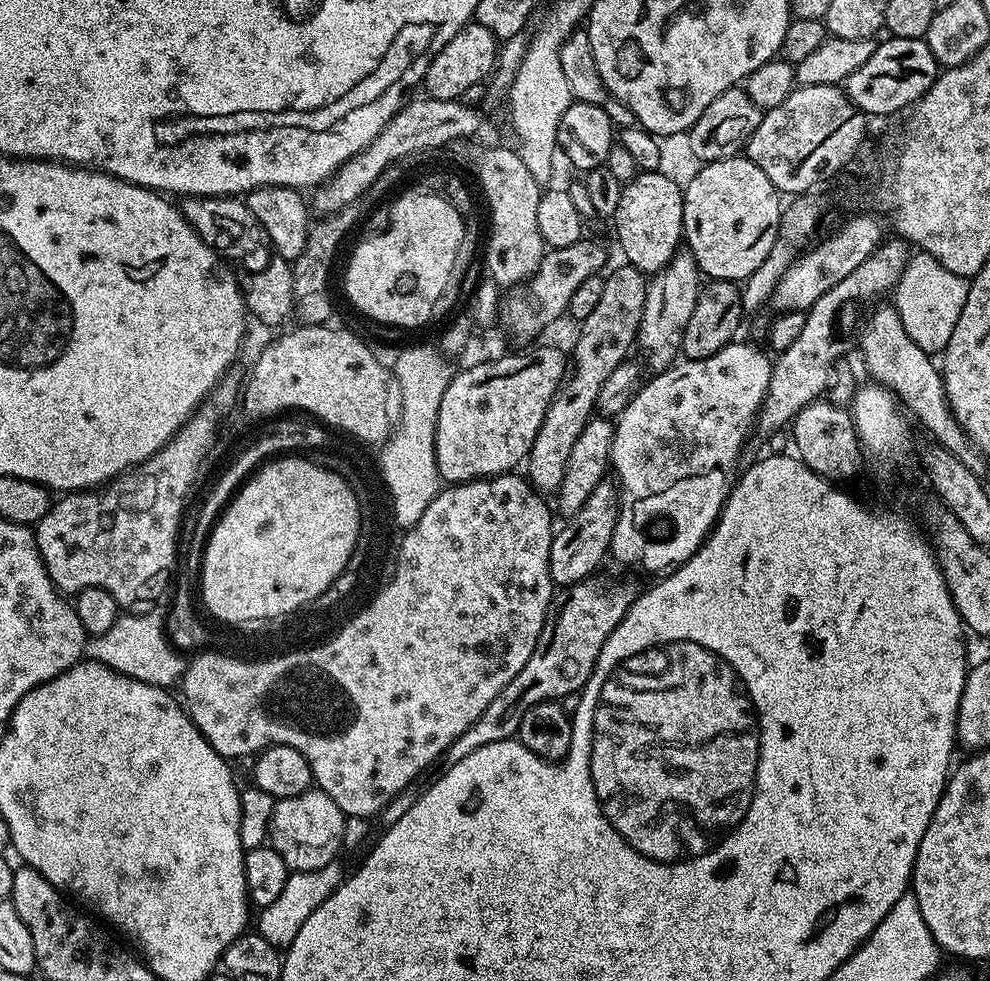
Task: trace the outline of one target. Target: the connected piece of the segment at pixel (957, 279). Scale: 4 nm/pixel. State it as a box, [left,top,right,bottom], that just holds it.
[894,251,969,353]

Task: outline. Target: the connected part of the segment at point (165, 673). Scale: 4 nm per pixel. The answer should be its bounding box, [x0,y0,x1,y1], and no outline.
[84,612,186,689]

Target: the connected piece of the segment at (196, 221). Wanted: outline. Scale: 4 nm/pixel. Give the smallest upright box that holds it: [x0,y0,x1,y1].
[183,196,270,268]

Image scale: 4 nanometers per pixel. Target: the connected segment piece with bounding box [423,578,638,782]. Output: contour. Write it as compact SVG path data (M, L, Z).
M596 579L579 580L567 589L568 597L561 604L560 601L553 603L544 620L544 635L538 638L530 662L526 662L526 666L518 670L514 682L510 682L510 686L506 686L506 690L486 706L482 718L478 718L466 734L459 736L443 756L425 770L425 781L438 779L449 764L462 762L466 754L474 754L474 750L481 746L513 739L520 731L522 714L526 714L530 706L538 706L538 702L547 700L561 701L564 696L581 691L598 662L598 654L602 654L602 646L606 646L606 638L610 638L618 622L622 622L638 595L638 588L632 584L611 584L608 580Z

